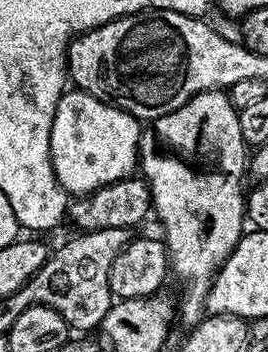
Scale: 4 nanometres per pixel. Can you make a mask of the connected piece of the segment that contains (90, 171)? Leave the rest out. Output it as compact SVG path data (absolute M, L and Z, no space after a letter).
M63 91L50 131L50 161L62 191L77 198L117 180L133 177L140 164L140 145L144 139L142 128L137 118L120 110L113 102L101 100L87 92Z

